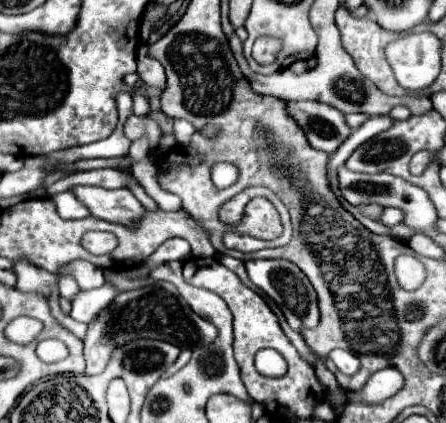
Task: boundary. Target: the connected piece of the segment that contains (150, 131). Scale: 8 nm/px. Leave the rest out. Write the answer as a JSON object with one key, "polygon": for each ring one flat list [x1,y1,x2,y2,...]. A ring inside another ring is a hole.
{"polygon":[[132,114,124,124,124,134,134,142,138,138,146,138,150,144,150,152,158,148,162,138,162,128,152,116,136,116]]}

